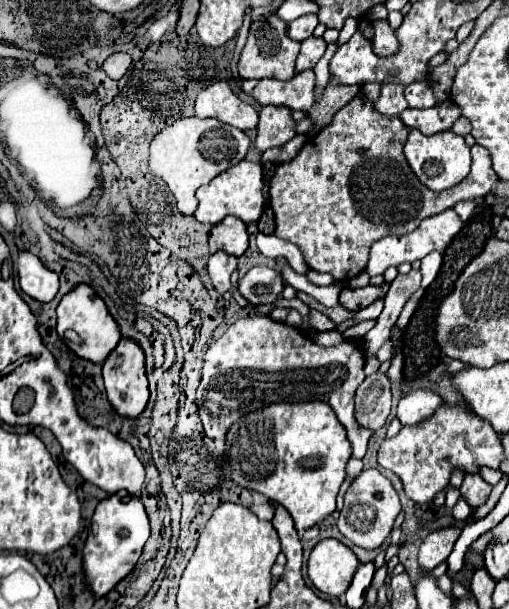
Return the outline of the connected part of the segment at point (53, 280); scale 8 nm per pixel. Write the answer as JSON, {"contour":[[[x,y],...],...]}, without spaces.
{"contour":[[[20,250],[18,276],[22,292],[36,298],[38,302],[50,302],[58,292],[58,274],[28,250]]]}

